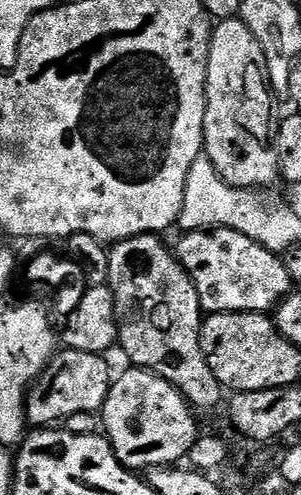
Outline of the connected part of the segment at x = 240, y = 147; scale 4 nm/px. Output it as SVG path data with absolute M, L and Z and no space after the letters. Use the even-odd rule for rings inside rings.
M240 19L222 20L213 29L211 46L209 47L209 61L207 62L207 78L205 79L205 143L203 145L204 155L209 157L209 161L215 166L215 170L221 178L227 181L233 188L252 188L254 190L268 189L268 184L278 183L279 173L277 171L277 155L271 143L271 133L275 128L273 120L273 100L274 93L270 89L269 77L266 76L263 50L254 34L248 26Z

